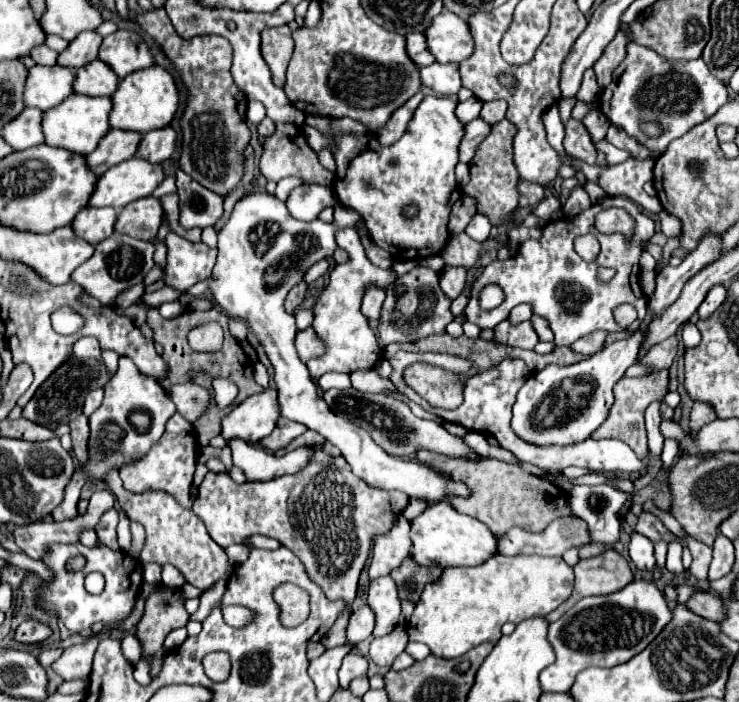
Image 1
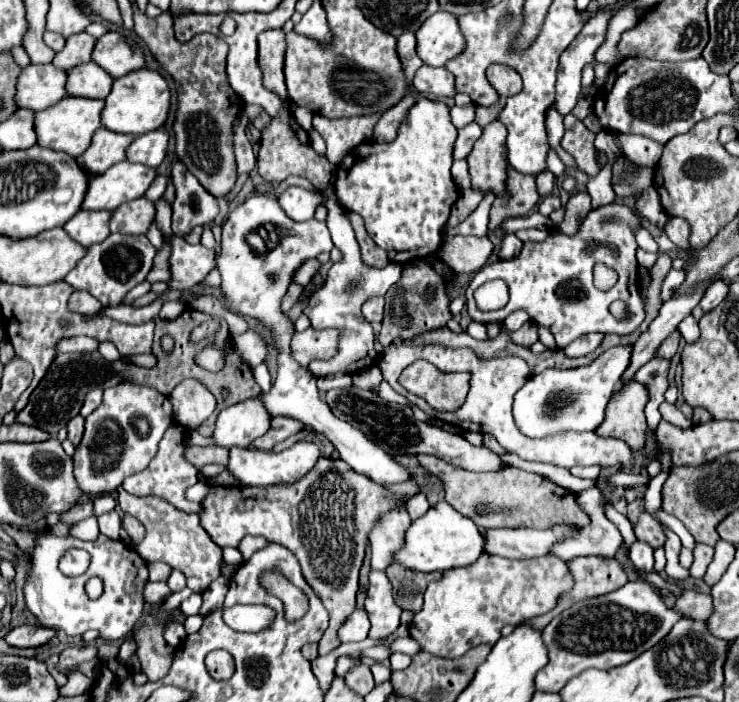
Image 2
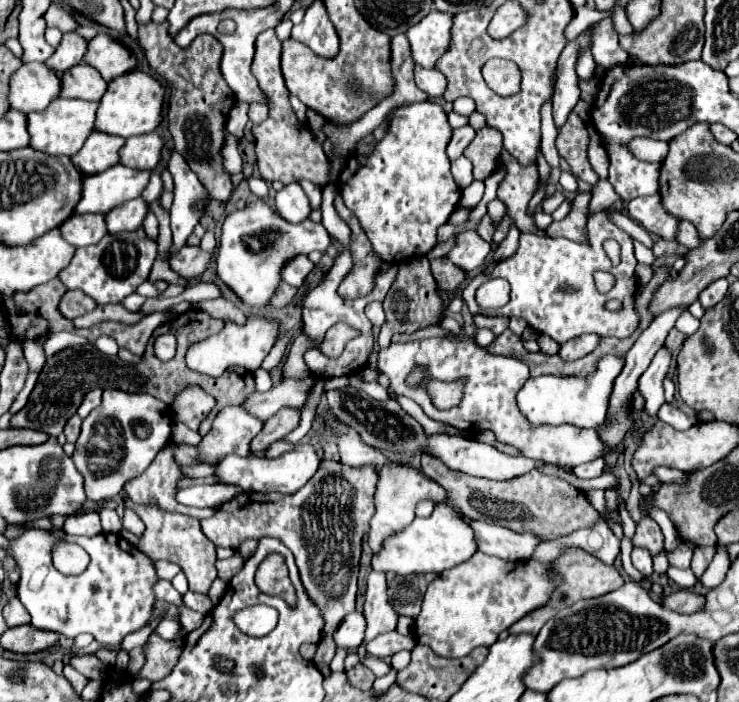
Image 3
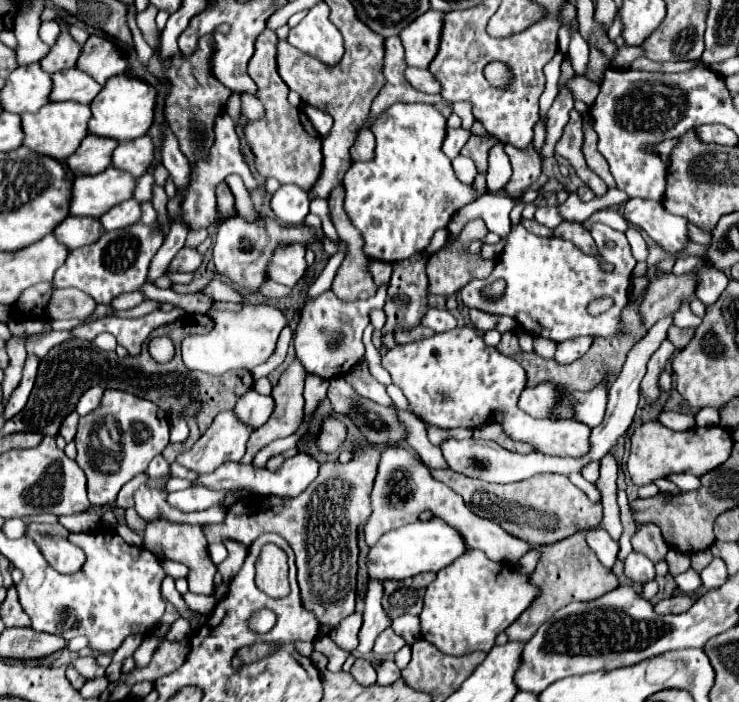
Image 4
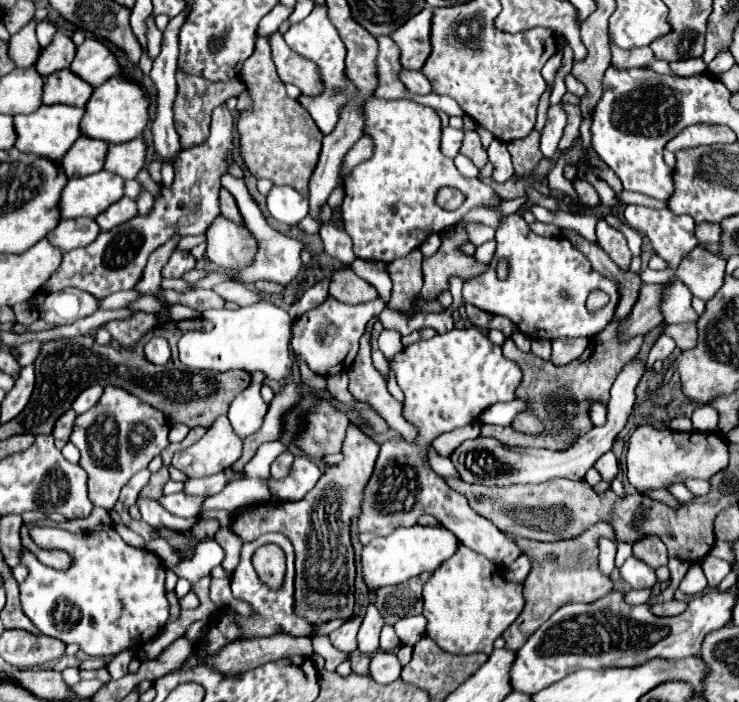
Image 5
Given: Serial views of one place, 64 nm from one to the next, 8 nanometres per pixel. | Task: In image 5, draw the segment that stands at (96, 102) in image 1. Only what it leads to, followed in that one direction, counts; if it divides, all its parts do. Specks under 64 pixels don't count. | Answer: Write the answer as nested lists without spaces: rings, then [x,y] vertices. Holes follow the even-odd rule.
[[[52,104],[52,106],[40,106],[36,112],[26,114],[26,116],[16,116],[14,118],[14,130],[16,130],[16,142],[14,148],[20,152],[30,152],[48,160],[60,160],[64,152],[74,144],[74,140],[80,136],[80,118],[84,114],[84,108],[74,108],[66,104]]]

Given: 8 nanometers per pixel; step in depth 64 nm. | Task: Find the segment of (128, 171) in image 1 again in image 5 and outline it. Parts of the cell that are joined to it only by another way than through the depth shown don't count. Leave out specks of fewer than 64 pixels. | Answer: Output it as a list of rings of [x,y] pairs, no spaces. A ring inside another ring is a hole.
[[[112,172],[70,178],[60,196],[60,218],[96,218],[124,196],[124,180]]]

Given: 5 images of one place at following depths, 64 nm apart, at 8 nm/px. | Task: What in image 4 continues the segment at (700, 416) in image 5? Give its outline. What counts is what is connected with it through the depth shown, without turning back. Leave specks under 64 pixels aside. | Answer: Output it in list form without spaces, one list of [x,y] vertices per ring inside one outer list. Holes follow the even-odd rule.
[[[702,408],[702,410],[696,414],[696,426],[698,426],[698,428],[716,426],[718,420],[720,420],[720,416],[718,416],[718,410],[716,410],[716,408]]]

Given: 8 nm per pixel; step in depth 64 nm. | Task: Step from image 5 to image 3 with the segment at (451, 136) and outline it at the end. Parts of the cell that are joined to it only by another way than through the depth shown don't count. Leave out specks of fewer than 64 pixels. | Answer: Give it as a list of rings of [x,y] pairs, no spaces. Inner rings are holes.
[[[464,126],[464,128],[458,128],[458,130],[452,130],[452,138],[450,138],[450,144],[446,148],[446,154],[450,160],[456,160],[462,156],[464,148],[468,146],[468,142],[472,142],[472,138],[476,136],[476,130],[472,126]]]

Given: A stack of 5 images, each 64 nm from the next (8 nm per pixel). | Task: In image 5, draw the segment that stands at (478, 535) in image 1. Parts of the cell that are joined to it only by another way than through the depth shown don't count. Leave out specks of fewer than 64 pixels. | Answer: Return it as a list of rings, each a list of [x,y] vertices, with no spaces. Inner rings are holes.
[[[410,526],[398,528],[390,536],[376,538],[362,550],[362,574],[368,590],[378,590],[384,586],[402,584],[422,572],[434,572],[446,558],[450,558],[456,550],[456,536],[442,526]]]

